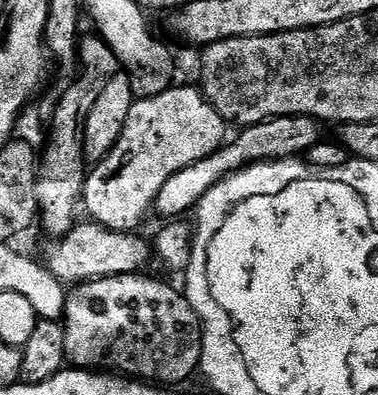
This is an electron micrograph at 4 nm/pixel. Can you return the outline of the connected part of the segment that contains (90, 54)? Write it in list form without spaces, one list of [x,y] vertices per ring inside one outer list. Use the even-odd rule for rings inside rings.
[[[99,35],[93,37],[84,36],[79,42],[78,64],[82,72],[75,78],[75,82],[67,88],[61,95],[61,99],[55,104],[55,113],[49,118],[51,134],[47,137],[47,146],[41,149],[41,160],[37,165],[37,180],[35,182],[35,194],[39,200],[38,220],[43,221],[43,229],[48,233],[48,238],[58,239],[66,235],[68,231],[75,228],[77,218],[75,212],[80,212],[83,200],[83,185],[87,181],[89,163],[83,158],[83,148],[85,147],[85,123],[89,119],[89,111],[93,111],[93,103],[97,103],[97,95],[105,87],[105,83],[111,76],[120,72],[121,64],[111,47],[107,45]]]

